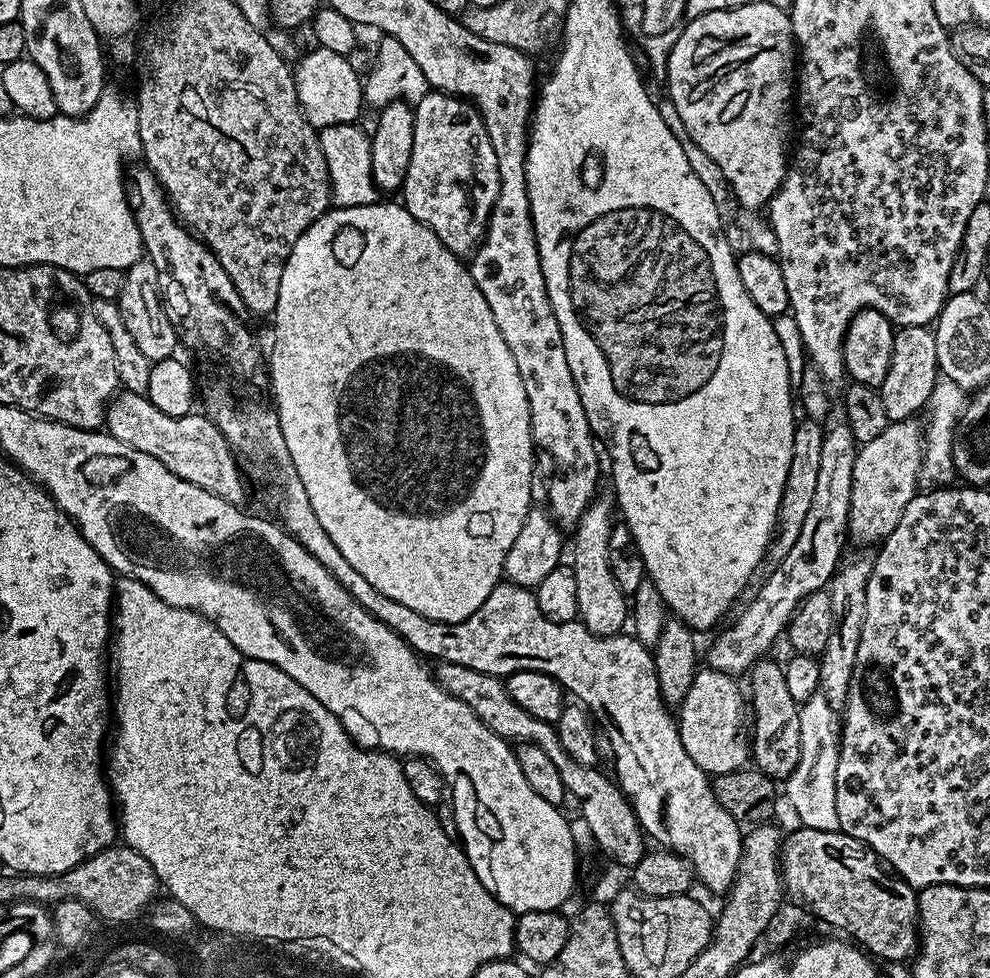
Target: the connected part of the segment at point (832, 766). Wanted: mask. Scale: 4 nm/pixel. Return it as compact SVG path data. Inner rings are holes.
M823 694L811 696L800 707L799 737L801 753L798 766L786 779L788 804L796 811L799 823L805 828L820 828L824 832L840 831L838 822L838 790L836 771L840 753L840 733L842 720L837 709Z

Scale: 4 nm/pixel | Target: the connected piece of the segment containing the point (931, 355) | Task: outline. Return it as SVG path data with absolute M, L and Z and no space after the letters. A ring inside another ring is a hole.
M928 326L897 327L894 354L890 354L890 370L886 370L886 378L878 389L889 421L911 420L923 413L940 375L933 329Z

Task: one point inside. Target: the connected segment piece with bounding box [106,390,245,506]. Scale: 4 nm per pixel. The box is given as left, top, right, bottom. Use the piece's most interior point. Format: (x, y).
(191, 447)

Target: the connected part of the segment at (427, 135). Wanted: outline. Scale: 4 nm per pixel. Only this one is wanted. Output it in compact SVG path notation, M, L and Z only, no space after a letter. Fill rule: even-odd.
M430 90L414 105L414 154L406 170L402 203L418 222L434 230L442 246L464 258L475 253L486 235L500 175L485 117L475 103L467 104L456 96Z

